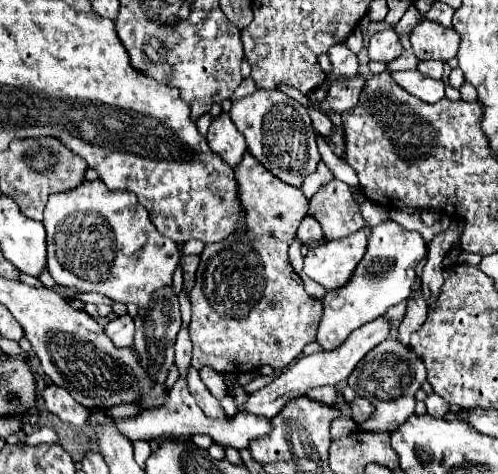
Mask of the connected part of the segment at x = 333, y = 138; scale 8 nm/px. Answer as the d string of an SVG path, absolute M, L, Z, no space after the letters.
M333 125L329 135L323 135L323 141L331 147L331 151L339 157L345 159L345 135L343 135L343 127Z

